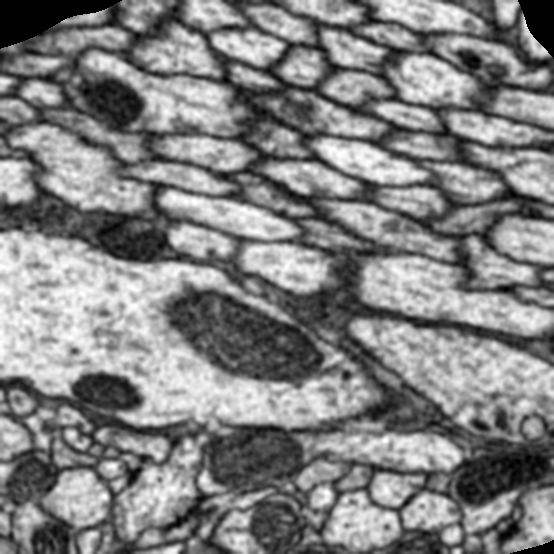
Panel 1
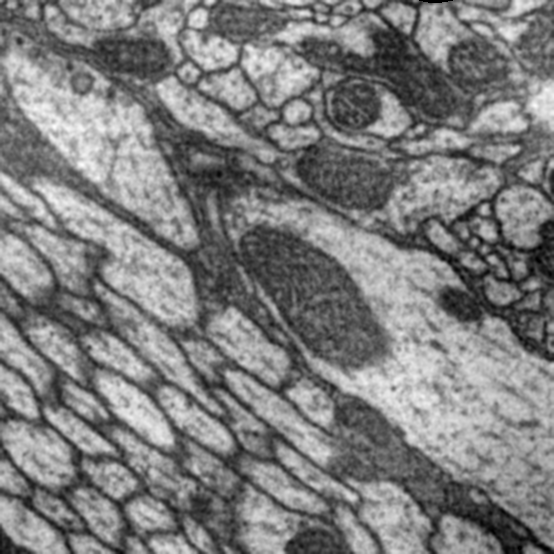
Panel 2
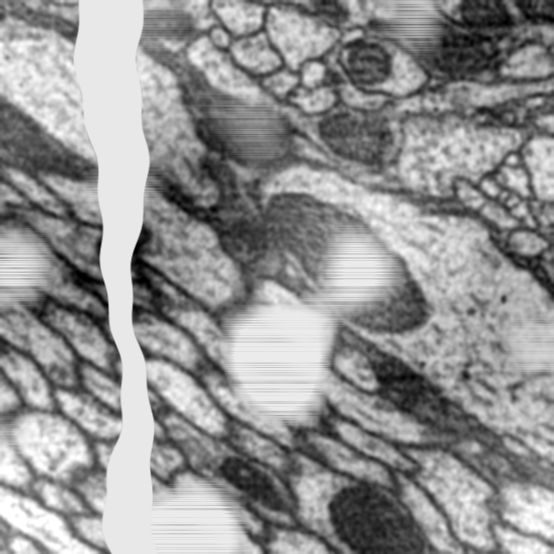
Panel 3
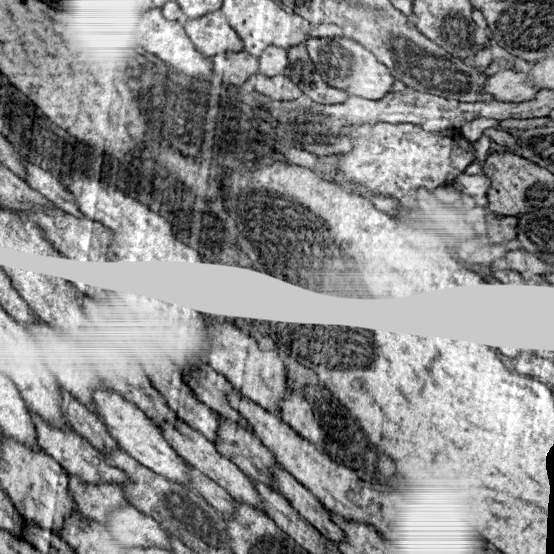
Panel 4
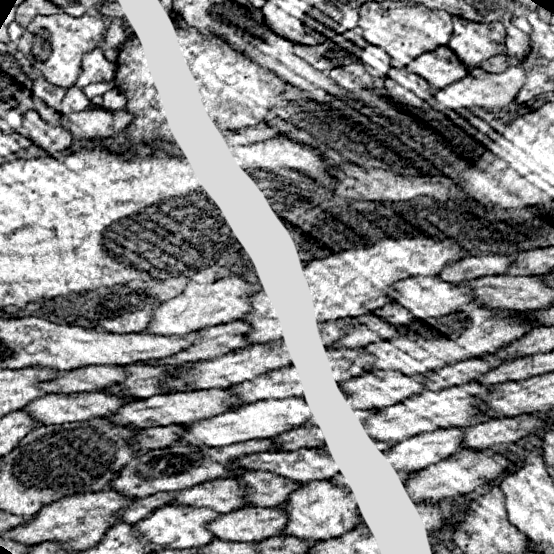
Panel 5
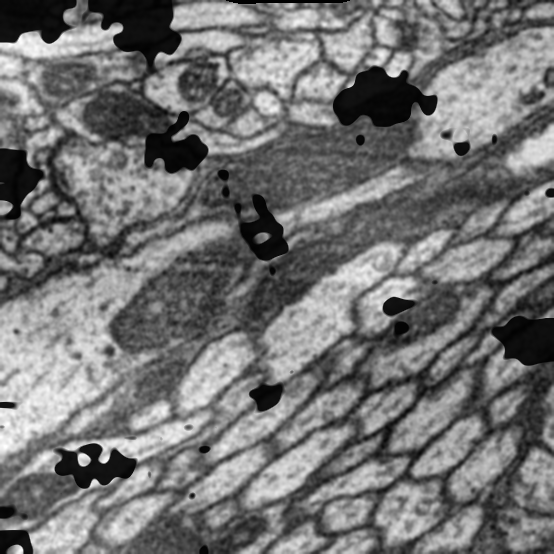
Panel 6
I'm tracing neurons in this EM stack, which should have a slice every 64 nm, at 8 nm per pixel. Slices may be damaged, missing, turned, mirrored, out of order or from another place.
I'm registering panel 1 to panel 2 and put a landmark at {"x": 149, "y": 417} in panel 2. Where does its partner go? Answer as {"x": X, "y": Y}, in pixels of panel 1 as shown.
{"x": 328, "y": 156}

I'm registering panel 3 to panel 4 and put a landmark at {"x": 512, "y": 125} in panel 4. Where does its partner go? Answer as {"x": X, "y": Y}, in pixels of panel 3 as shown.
{"x": 547, "y": 101}

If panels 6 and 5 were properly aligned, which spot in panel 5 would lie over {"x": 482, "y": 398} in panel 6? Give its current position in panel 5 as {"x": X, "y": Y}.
{"x": 454, "y": 423}

